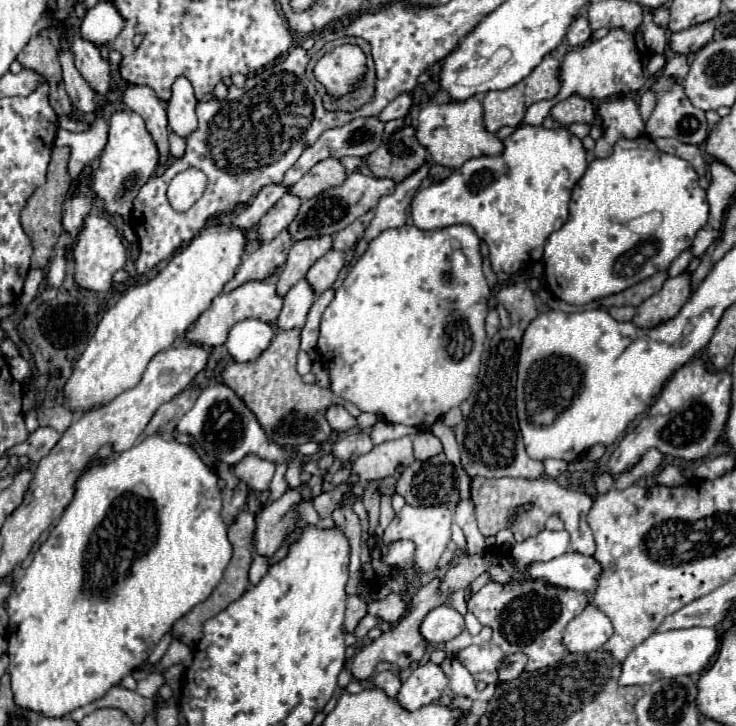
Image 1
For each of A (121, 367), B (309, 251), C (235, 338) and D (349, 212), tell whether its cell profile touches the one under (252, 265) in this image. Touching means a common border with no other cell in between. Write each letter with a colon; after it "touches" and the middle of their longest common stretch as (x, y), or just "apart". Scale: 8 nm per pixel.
A: touches (235, 272)
B: touches (287, 258)
C: apart
D: touches (290, 235)

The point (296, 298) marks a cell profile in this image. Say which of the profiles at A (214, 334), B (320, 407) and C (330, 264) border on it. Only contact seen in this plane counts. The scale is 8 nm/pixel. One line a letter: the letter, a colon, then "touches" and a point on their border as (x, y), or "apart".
A: touches (279, 312)
B: touches (289, 328)
C: touches (310, 286)

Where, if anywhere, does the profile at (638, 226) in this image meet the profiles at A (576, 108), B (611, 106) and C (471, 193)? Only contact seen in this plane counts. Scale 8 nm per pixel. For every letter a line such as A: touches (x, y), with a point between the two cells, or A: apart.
A: apart
B: touches (614, 145)
C: touches (568, 210)

